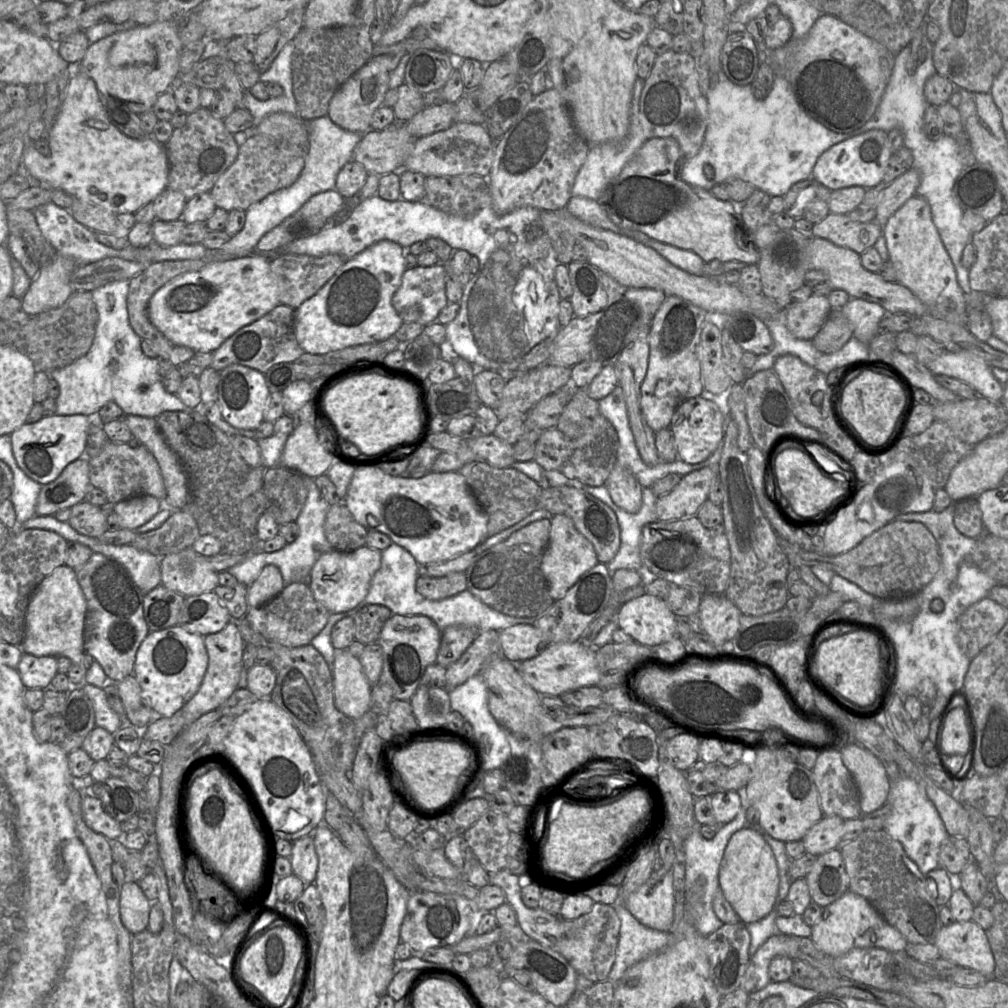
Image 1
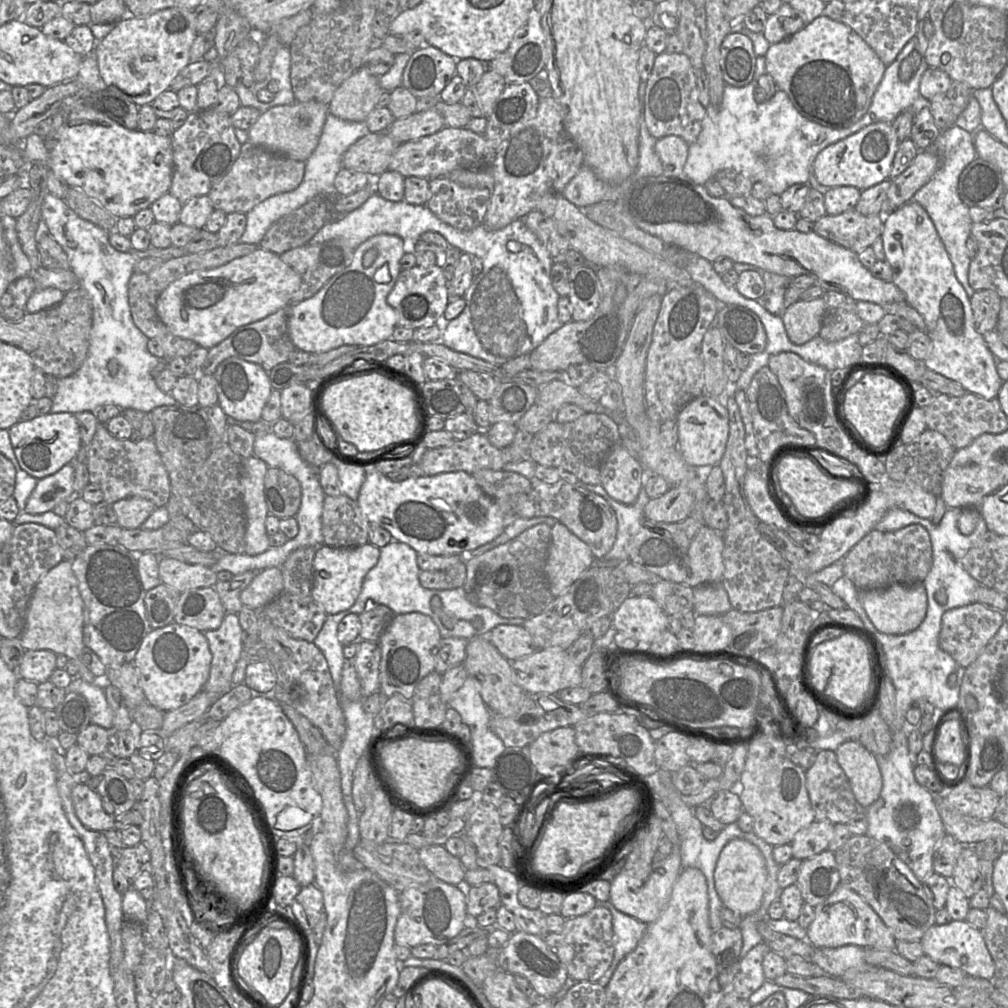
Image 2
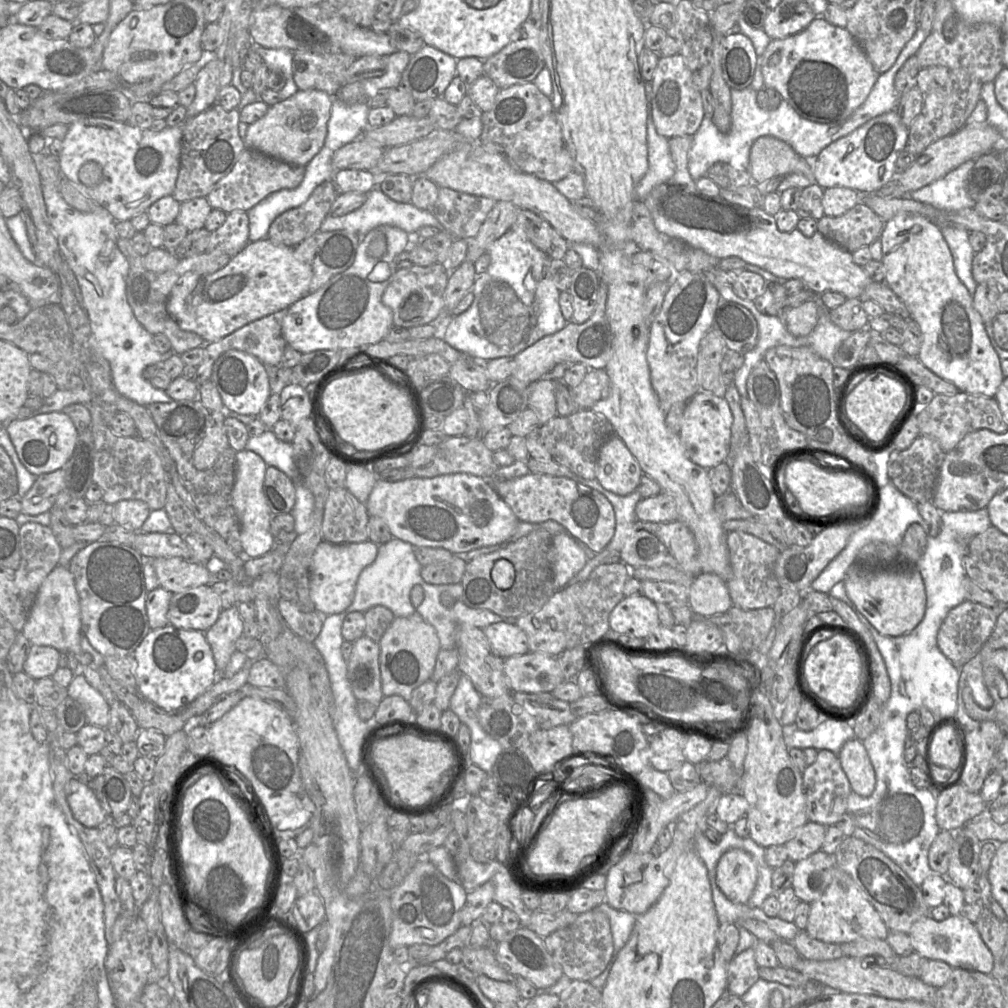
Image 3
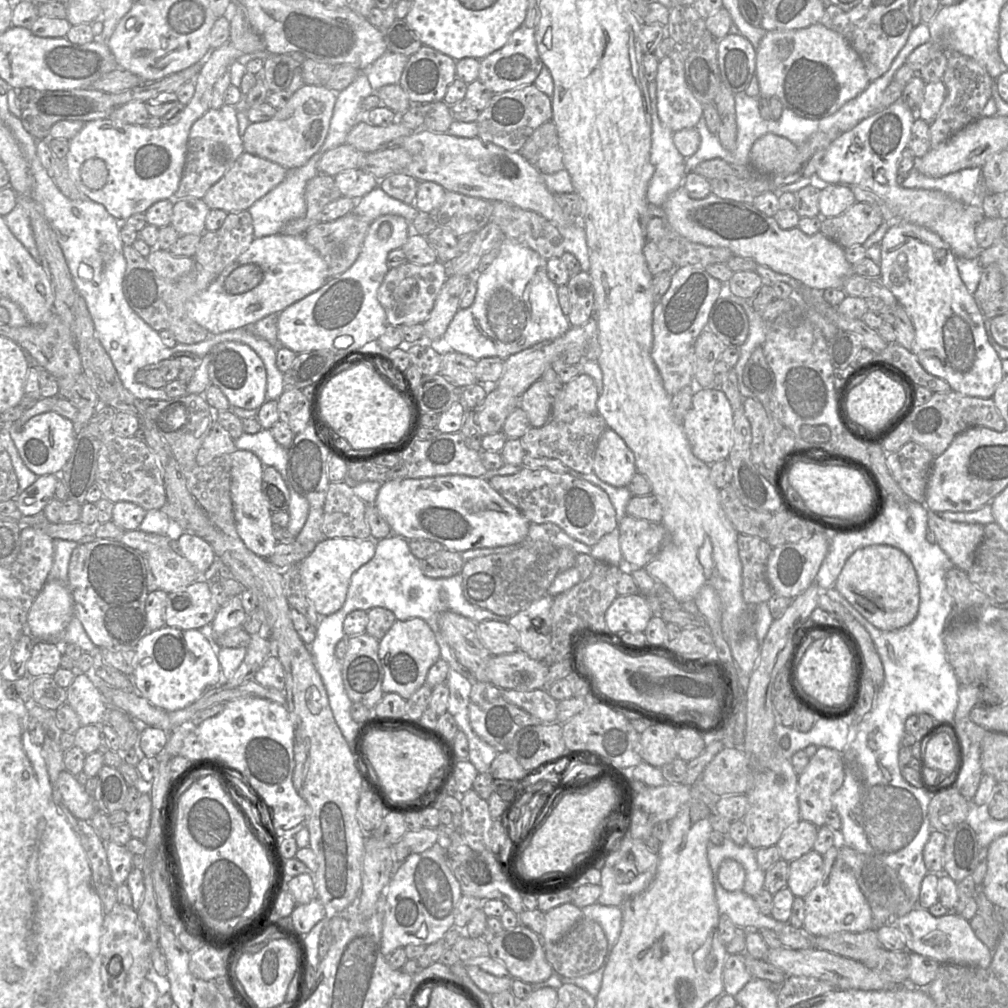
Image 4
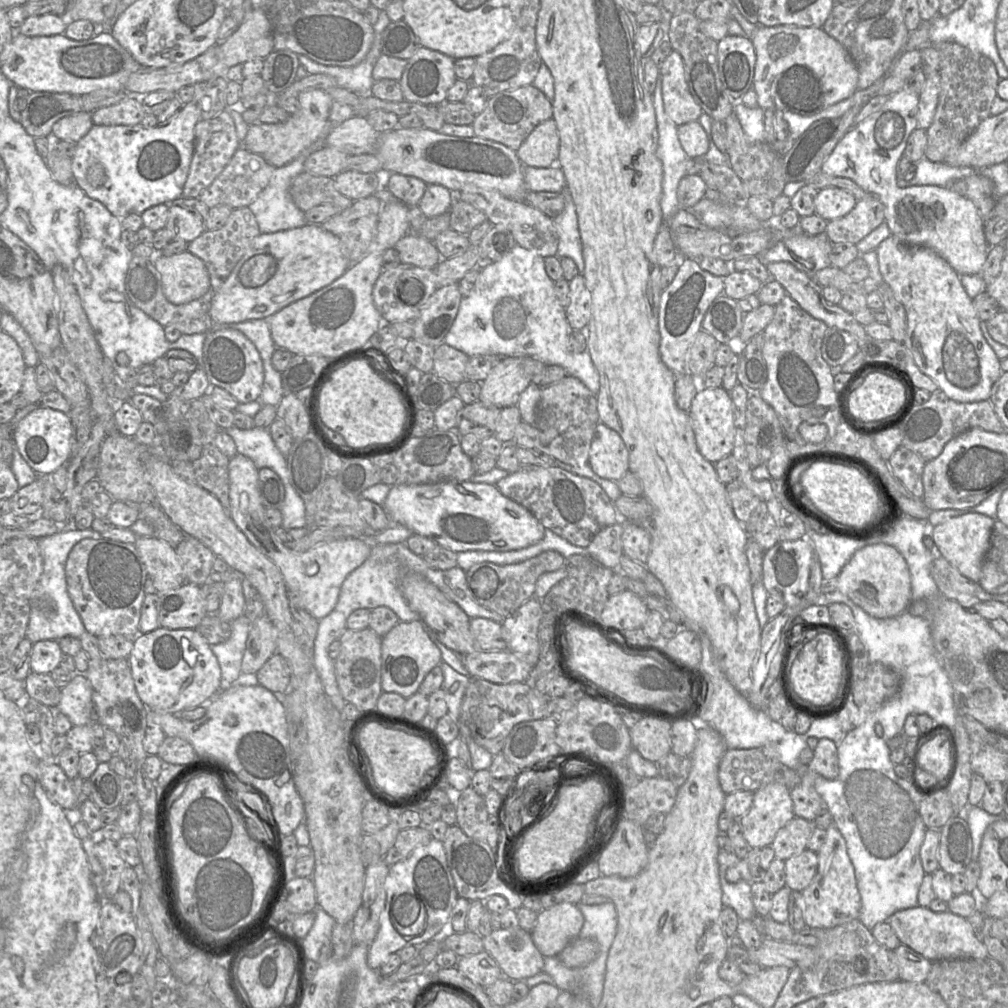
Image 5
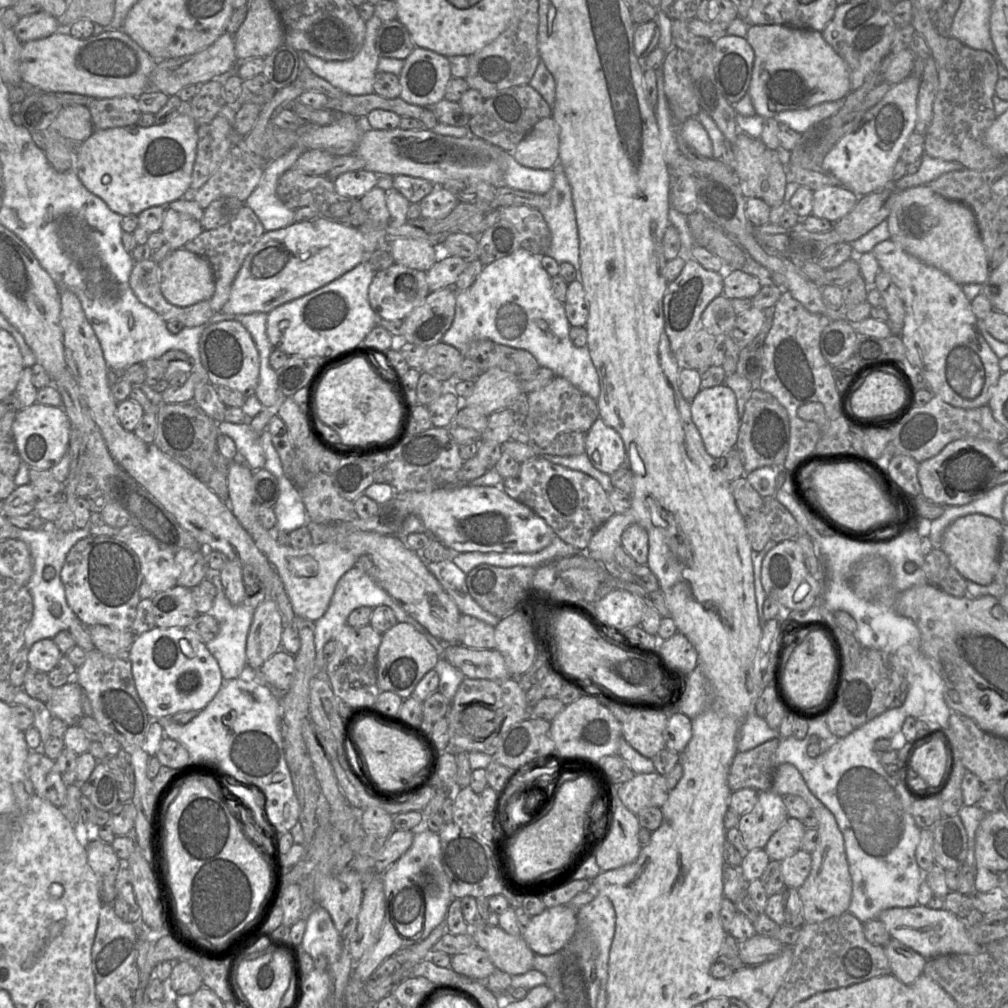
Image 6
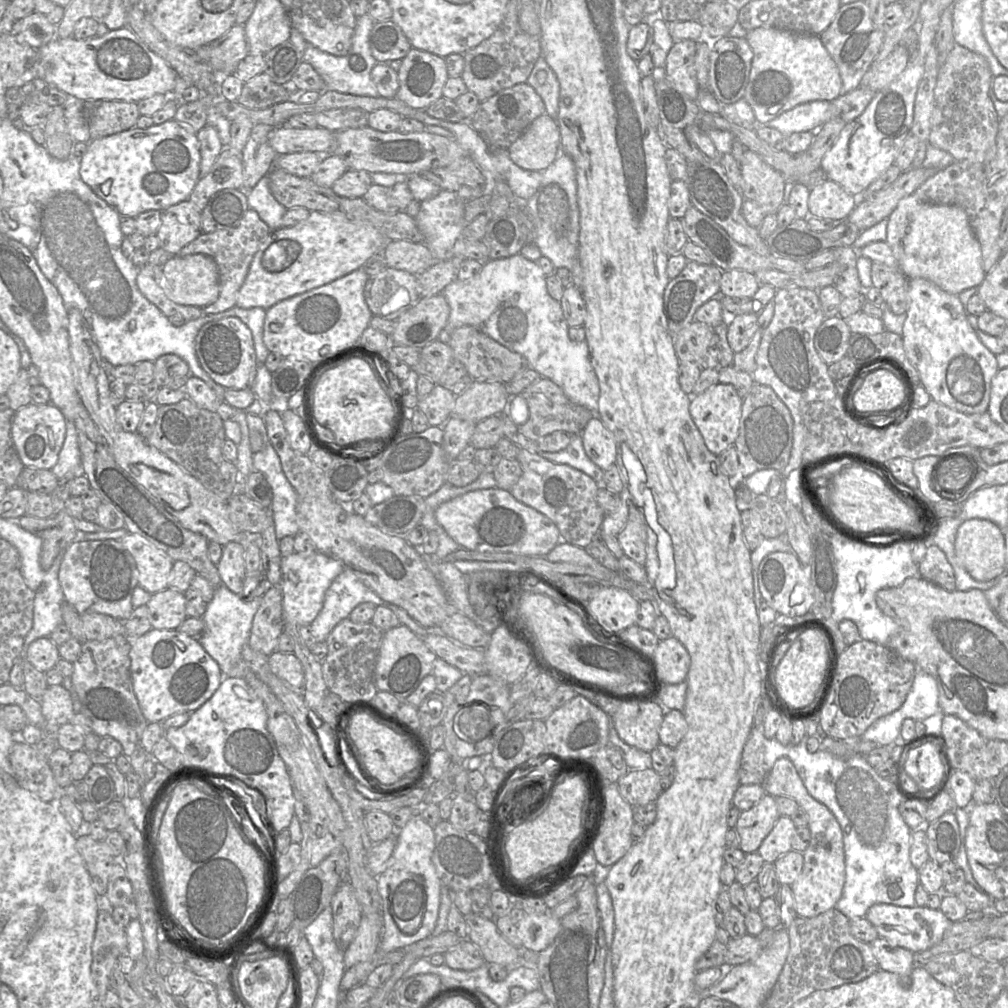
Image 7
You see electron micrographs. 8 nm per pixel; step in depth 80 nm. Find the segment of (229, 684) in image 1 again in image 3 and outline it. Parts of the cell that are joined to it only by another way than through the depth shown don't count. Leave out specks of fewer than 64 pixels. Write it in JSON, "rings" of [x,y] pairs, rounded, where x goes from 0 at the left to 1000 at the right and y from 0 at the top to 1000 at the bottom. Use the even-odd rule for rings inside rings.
{"rings":[[[235,600],[221,604],[203,632],[210,644],[214,664],[217,671],[223,665],[230,649],[234,646],[234,636],[241,630],[242,617],[236,607]]]}

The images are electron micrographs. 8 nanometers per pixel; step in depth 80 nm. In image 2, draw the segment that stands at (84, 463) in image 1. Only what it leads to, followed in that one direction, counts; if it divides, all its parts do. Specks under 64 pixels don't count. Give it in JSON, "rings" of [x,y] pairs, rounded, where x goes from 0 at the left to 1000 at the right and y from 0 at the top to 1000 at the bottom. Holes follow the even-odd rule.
{"rings":[[[63,461],[56,469],[39,475],[25,502],[26,509],[42,510],[52,507],[63,496],[70,496],[73,490],[73,465]]]}

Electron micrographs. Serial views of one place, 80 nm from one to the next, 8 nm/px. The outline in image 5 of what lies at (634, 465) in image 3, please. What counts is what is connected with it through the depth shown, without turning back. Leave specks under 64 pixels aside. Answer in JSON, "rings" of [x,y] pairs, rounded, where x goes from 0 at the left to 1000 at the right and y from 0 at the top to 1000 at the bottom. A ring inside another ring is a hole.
{"rings":[[[596,419],[590,424],[583,460],[594,473],[610,478],[624,467],[624,448],[618,436]]]}

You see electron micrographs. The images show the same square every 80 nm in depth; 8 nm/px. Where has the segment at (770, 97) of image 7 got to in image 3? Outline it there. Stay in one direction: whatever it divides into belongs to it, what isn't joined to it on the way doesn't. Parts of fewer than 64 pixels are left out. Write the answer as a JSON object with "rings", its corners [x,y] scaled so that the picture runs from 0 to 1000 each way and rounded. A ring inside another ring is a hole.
{"rings":[[[811,16],[799,29],[778,39],[765,40],[752,58],[758,86],[772,90],[797,117],[817,123],[832,123],[841,118],[859,99],[871,73],[851,42],[838,28]]]}

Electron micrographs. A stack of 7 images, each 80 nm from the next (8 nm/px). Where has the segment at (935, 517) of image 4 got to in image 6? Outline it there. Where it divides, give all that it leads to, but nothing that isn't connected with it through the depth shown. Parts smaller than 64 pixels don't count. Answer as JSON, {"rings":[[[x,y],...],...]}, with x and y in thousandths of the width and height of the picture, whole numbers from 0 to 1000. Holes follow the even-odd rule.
{"rings":[[[966,509],[948,515],[938,524],[933,544],[958,575],[971,580],[980,580],[986,576],[990,565],[993,534],[993,518],[984,513]]]}

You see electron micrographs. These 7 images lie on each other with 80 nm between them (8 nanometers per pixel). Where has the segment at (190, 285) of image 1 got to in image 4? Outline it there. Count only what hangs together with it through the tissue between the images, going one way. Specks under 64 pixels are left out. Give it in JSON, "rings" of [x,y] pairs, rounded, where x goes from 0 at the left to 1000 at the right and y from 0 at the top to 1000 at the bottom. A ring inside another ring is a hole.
{"rings":[[[272,232],[252,236],[246,246],[224,265],[201,289],[185,300],[187,313],[208,331],[248,324],[260,315],[278,311],[288,303],[317,287],[324,280],[324,263],[301,233]]]}

